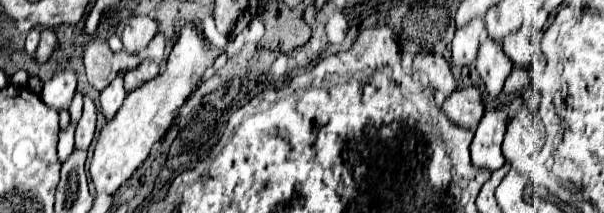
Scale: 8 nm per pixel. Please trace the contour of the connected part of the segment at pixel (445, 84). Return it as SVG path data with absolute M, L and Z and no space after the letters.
M429 55L427 57L427 67L425 67L425 73L429 77L429 85L443 93L445 97L449 97L453 91L455 91L455 79L453 79L453 73L451 73L451 67L449 63L445 61L443 55Z

